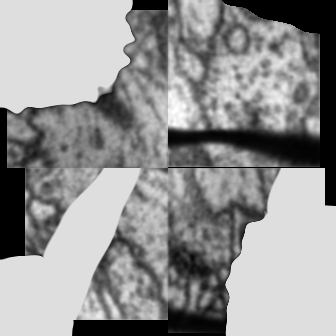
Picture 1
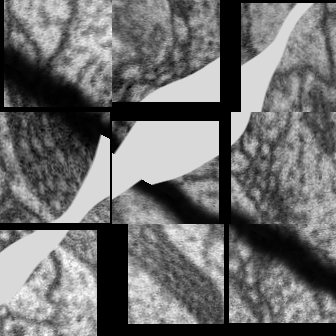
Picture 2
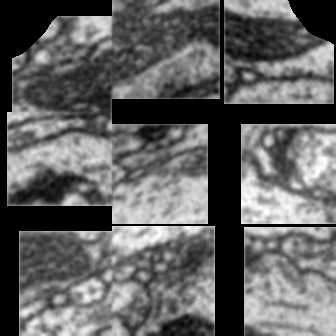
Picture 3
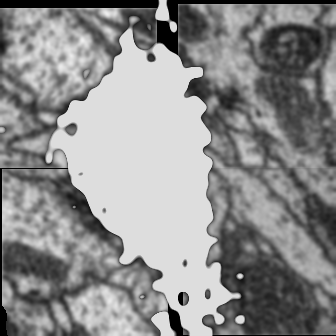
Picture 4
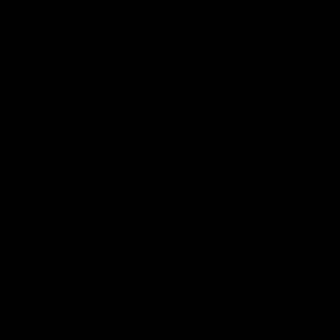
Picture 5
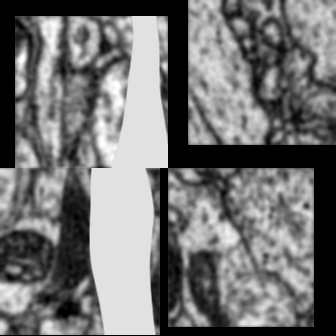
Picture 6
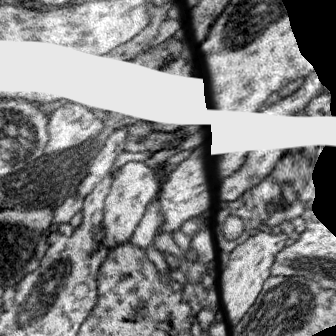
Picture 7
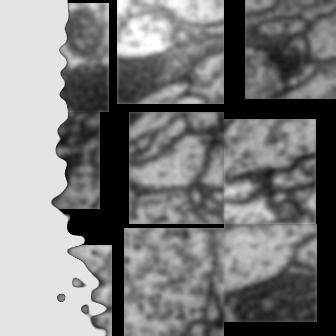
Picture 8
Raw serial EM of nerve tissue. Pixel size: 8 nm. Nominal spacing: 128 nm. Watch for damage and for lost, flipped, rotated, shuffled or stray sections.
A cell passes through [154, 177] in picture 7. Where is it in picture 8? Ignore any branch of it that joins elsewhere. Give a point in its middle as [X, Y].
[179, 165]

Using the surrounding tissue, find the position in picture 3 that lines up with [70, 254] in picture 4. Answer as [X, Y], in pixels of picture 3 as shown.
[194, 309]

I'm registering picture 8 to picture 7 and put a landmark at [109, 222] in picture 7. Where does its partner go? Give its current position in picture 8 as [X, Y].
[172, 160]

